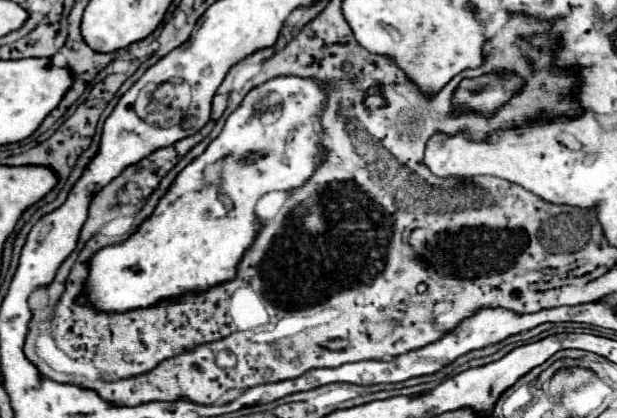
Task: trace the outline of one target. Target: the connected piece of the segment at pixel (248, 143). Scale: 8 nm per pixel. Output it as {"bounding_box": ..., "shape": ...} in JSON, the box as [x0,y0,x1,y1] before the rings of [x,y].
{"bounding_box":[88,77,326,311],"shape":[[[278,77],[254,87],[244,97],[242,105],[226,119],[222,133],[176,177],[152,217],[148,217],[122,245],[100,249],[94,255],[88,277],[90,301],[102,311],[128,311],[180,295],[176,291],[202,291],[232,279],[234,267],[238,265],[238,259],[242,259],[242,251],[250,247],[258,231],[258,219],[254,217],[256,201],[272,189],[288,191],[300,187],[314,173],[316,161],[324,157],[318,133],[310,119],[320,111],[324,101],[326,89],[300,77]]]}

